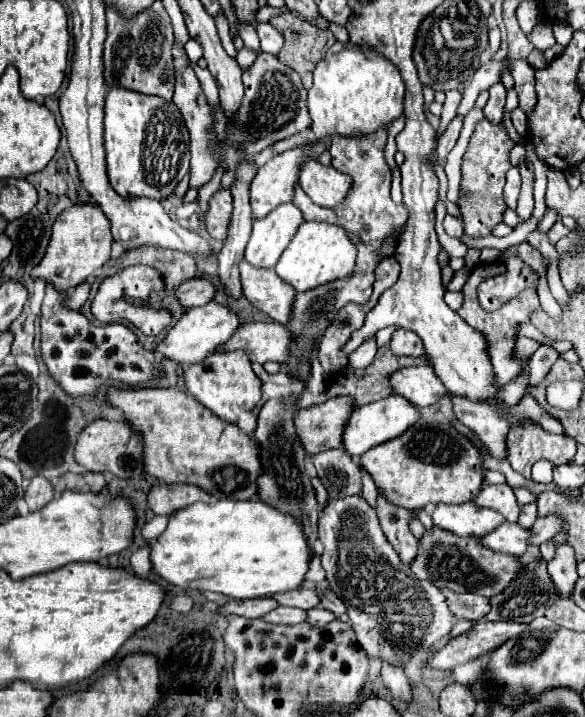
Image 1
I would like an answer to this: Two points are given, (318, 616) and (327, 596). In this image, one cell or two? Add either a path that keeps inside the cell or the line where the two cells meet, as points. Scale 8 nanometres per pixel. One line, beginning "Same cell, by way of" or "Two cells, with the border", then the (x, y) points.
Two cells, with the border (319, 606), (322, 606), (324, 609), (327, 609), (328, 611), (331, 611), (335, 616), (338, 617)

